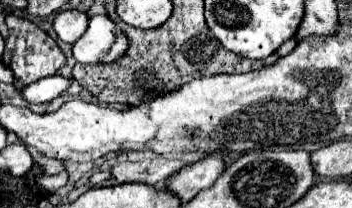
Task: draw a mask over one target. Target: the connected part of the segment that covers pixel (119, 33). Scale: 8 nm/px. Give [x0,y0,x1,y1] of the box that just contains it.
[73,16,127,64]

